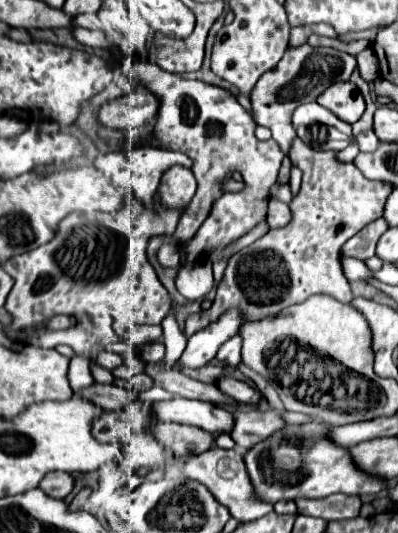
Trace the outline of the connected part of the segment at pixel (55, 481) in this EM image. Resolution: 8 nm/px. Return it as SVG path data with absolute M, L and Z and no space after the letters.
M52 472L40 482L40 488L48 496L62 500L74 490L74 478L70 474L64 474L64 472Z

